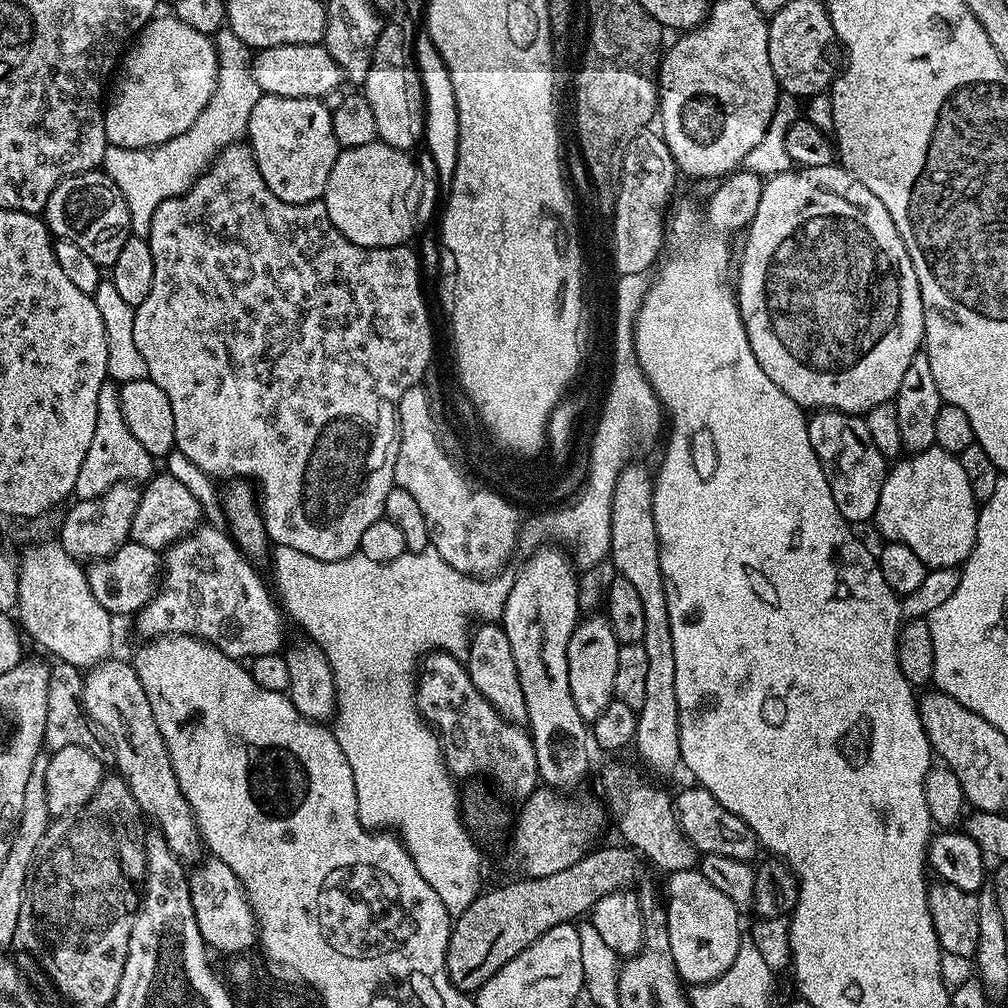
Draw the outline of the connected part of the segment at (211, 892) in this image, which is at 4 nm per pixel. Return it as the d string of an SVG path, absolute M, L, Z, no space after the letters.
M204 858L191 869L188 885L190 886L190 902L194 902L194 918L198 922L198 930L202 934L204 943L215 953L232 952L231 954L248 954L251 948L258 944L258 929L256 927L256 915L252 913L252 906L248 901L248 895L244 893L242 882L226 862L215 858Z

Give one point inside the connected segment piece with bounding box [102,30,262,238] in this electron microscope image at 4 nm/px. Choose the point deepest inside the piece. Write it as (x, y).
(147, 177)

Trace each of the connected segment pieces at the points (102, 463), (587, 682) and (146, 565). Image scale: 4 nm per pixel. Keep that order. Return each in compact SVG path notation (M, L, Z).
M105 382L102 390L98 390L98 422L94 422L94 439L90 442L90 450L86 450L82 470L78 470L75 499L98 498L98 494L110 490L110 486L115 484L147 482L154 475L152 464L154 457L144 449L142 442L138 442L138 438L134 438L134 434L130 434L130 426L126 426L119 387Z
M588 614L577 623L574 634L570 634L568 647L568 673L570 674L570 694L574 694L574 706L578 706L578 714L586 722L596 720L606 710L606 706L614 698L614 674L618 674L618 650L621 643L617 640L610 626L607 615Z
M123 544L112 556L105 560L93 560L87 565L90 590L94 590L94 598L102 602L102 606L111 612L113 617L131 617L147 606L156 595L158 581L162 576L162 556L157 549L141 544Z

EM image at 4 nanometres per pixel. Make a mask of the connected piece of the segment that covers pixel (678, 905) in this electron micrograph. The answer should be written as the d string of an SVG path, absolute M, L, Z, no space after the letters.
M696 868L671 873L667 877L666 911L668 927L666 947L672 955L676 973L689 985L705 984L718 979L738 958L742 933L741 909L722 890L717 890Z

